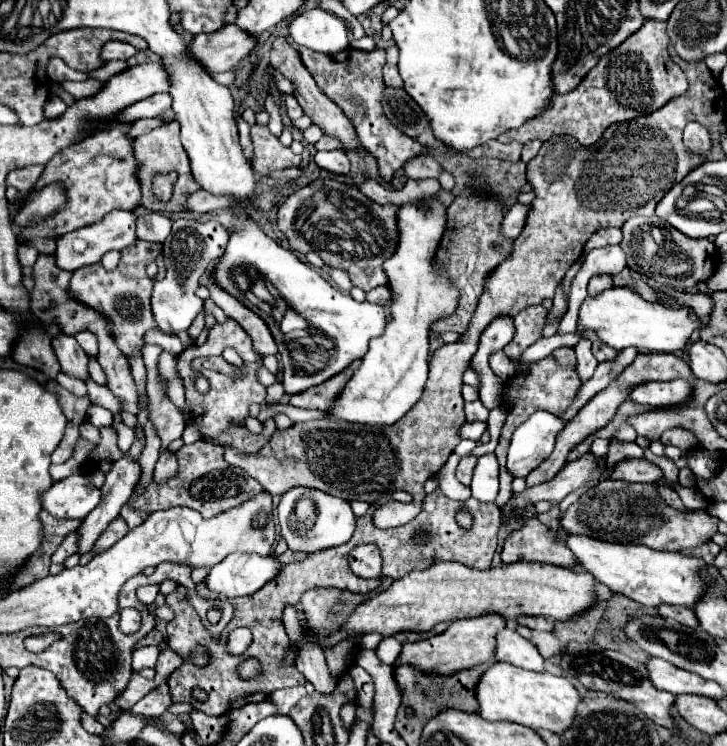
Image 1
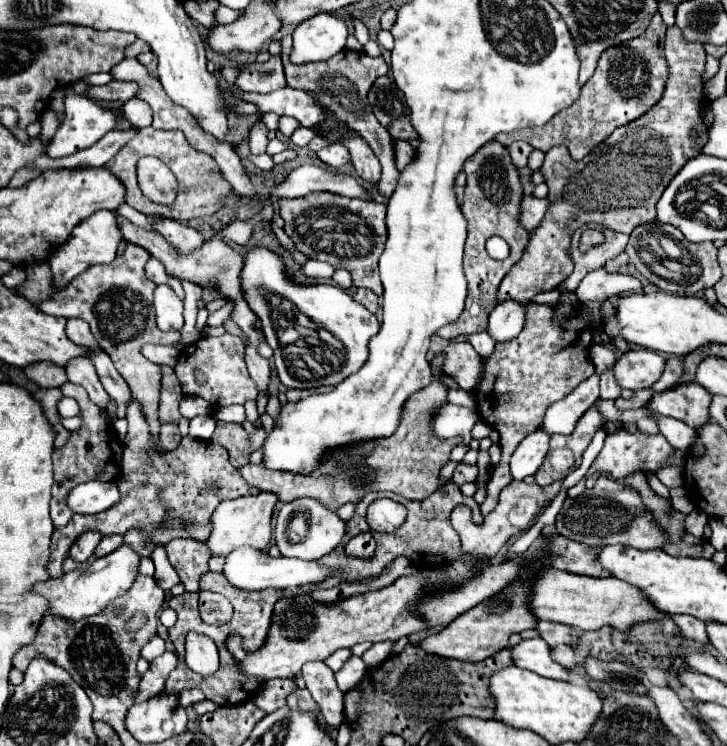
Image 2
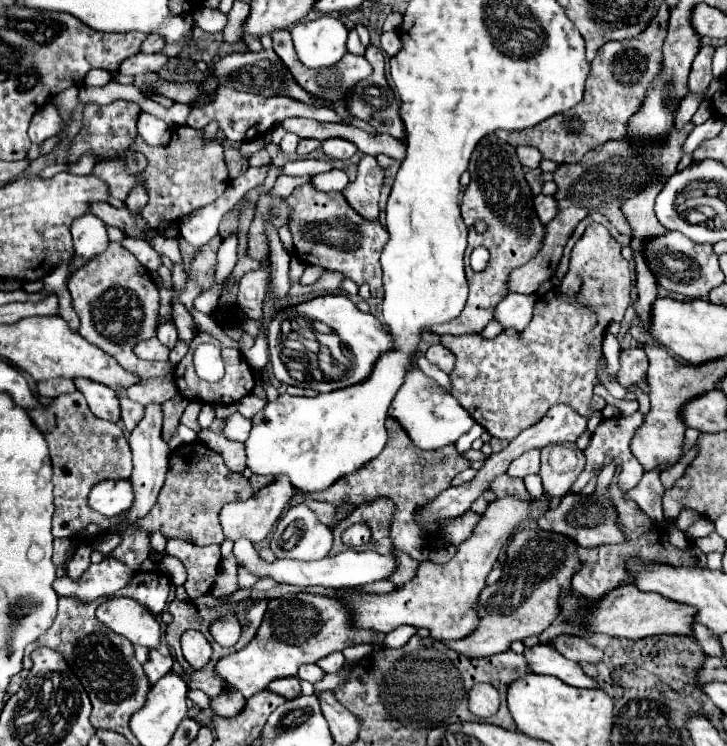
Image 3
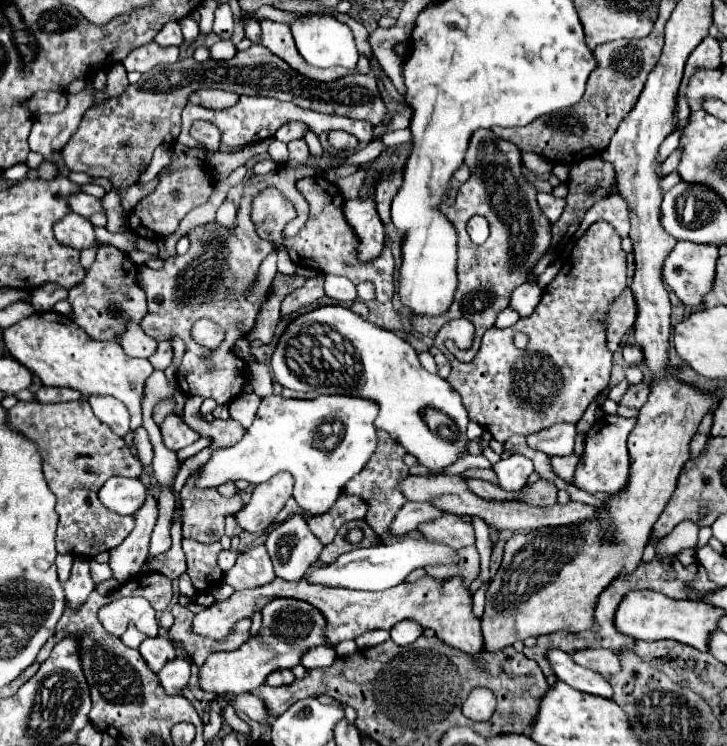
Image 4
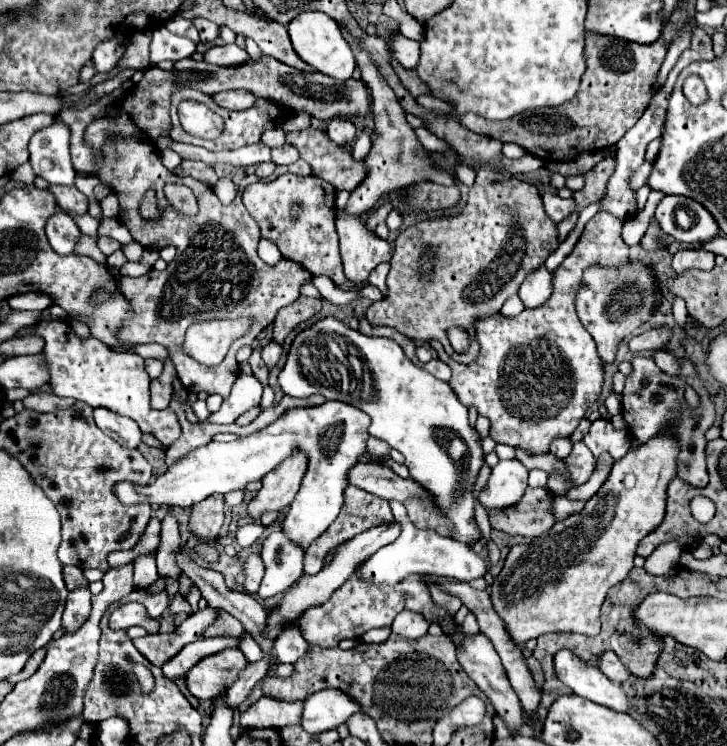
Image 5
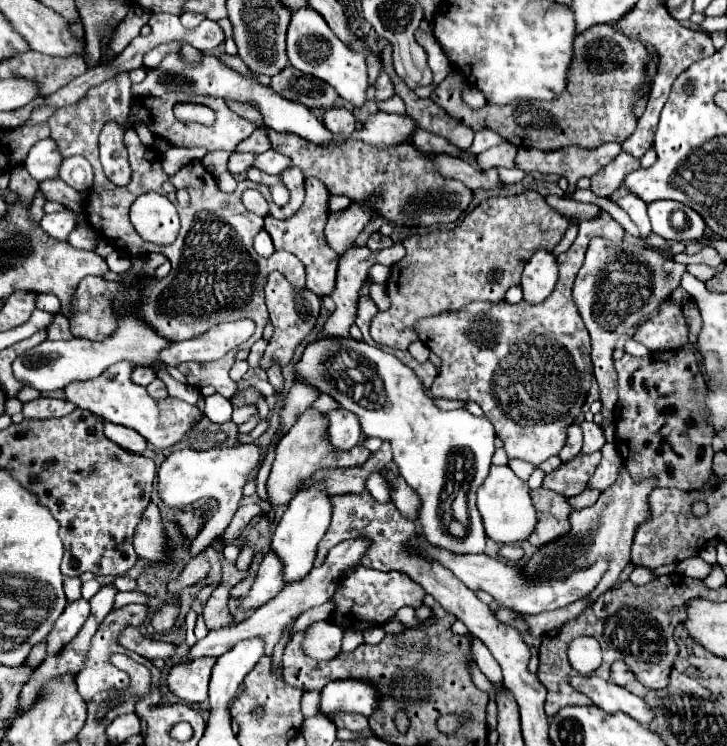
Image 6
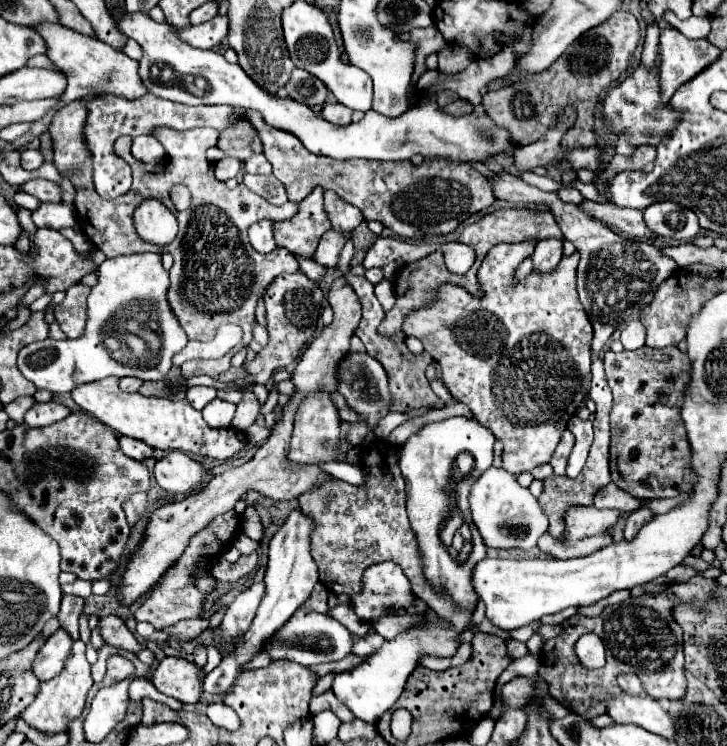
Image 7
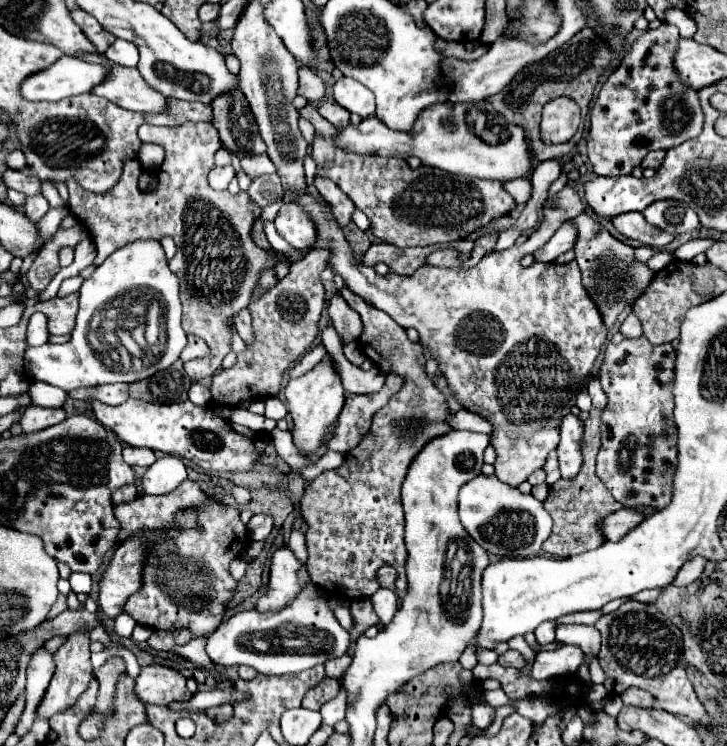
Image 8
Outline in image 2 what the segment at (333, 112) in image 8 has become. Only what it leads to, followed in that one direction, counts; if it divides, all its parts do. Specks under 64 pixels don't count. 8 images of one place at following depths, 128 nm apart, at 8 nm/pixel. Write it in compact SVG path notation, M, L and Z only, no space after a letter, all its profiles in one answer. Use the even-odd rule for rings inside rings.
M334 142L334 144L318 150L318 158L320 158L324 164L328 164L330 168L340 168L340 166L344 166L346 162L350 162L350 152L348 152L348 148L346 148L344 144Z

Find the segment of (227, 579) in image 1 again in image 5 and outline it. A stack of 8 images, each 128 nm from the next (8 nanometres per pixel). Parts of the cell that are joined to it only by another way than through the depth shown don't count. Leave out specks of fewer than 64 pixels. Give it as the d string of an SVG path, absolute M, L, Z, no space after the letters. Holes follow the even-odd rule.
M388 500L388 504L402 532L396 542L380 548L370 560L366 560L366 564L362 564L362 568L356 570L356 574L362 576L366 584L396 584L398 580L410 574L436 574L436 576L450 576L460 582L472 582L488 574L488 562L482 556L478 556L476 550L468 548L466 544L458 544L446 536L440 536L438 532L416 528L408 520L408 514L402 502Z

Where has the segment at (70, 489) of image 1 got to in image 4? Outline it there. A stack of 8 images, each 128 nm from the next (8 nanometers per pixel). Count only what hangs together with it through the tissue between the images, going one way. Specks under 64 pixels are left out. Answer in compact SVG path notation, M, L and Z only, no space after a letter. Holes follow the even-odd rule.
M110 478L100 490L100 500L112 512L134 514L138 508L142 508L146 494L148 488L136 478Z

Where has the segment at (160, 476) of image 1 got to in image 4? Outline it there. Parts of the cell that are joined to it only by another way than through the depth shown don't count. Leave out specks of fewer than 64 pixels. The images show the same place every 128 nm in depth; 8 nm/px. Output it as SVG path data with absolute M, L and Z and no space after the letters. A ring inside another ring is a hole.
M164 398L154 406L154 422L160 424L168 414L174 412L174 400L172 398Z

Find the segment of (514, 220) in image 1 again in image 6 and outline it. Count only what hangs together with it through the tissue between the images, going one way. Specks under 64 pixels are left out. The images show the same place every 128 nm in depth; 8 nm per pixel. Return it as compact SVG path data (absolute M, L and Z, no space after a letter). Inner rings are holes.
M548 196L546 202L548 202L556 212L560 212L562 216L568 216L568 218L578 220L578 222L582 222L582 220L594 220L594 218L598 218L598 216L602 214L602 210L600 210L598 206L594 206L594 204L584 204L584 202L576 202L576 200L566 198L566 196L564 196L564 198Z

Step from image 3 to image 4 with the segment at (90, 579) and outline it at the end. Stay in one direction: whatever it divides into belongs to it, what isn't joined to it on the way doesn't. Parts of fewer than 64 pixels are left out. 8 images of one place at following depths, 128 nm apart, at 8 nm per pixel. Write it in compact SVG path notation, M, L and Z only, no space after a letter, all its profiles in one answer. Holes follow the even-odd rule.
M92 560L92 580L98 584L98 582L104 582L104 580L108 580L108 578L112 578L110 566Z

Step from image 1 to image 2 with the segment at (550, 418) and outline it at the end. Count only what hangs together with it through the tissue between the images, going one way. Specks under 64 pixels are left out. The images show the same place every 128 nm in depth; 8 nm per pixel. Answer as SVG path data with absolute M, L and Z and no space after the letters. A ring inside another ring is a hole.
M538 430L520 442L520 446L514 450L510 458L510 470L514 480L524 480L526 476L536 474L538 466L542 466L542 462L546 460L548 442L550 442L550 436Z

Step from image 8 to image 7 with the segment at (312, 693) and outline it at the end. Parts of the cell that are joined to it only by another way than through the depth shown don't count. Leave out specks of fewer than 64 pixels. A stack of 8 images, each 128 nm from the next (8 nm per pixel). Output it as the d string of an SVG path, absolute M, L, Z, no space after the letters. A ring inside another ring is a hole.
M328 690L328 692L320 694L320 696L312 696L312 700L310 700L310 714L318 714L318 712L322 712L322 710L332 710L332 712L336 712L342 722L354 720L354 714L334 696L332 690Z

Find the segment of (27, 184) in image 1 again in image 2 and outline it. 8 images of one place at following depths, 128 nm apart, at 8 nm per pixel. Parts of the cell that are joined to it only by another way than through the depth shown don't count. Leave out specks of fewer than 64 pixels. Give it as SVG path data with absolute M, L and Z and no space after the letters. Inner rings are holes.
M72 86L62 90L66 92L66 120L46 148L50 158L62 158L88 148L116 124L116 114L110 108L102 108L90 98L86 100L86 96L74 94ZM140 98L128 100L128 102L122 106L122 112L124 112L124 116L126 116L136 128L152 126L152 108L148 106L148 102L144 102L144 100L140 100Z

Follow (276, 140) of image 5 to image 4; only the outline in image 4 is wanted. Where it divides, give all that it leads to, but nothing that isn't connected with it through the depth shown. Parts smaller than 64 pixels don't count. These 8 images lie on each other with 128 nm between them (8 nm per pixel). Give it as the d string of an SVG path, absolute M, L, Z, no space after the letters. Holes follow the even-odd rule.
M290 122L290 124L284 124L282 128L278 128L278 132L274 134L276 140L280 142L290 142L290 140L296 140L296 138L302 138L302 134L306 132L306 124L298 124L298 122Z

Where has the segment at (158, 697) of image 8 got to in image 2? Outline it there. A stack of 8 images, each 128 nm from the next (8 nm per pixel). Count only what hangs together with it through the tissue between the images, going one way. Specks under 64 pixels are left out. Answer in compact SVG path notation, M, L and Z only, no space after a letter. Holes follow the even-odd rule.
M422 574L402 576L394 584L380 588L376 592L354 594L350 598L322 604L312 600L310 594L304 596L286 596L274 604L272 624L266 636L266 642L254 652L238 652L234 660L238 662L238 670L246 678L254 680L272 680L272 678L292 678L300 674L300 668L308 660L326 660L332 652L340 648L352 648L358 642L382 642L382 640L400 640L402 636L410 636L414 632L428 630L422 620L414 620L414 616L406 616L402 608L410 604L410 596L414 592L422 592Z

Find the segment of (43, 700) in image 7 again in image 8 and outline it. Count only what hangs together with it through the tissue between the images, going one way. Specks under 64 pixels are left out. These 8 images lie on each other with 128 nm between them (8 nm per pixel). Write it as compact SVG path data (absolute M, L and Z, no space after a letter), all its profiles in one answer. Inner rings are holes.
M90 630L88 632L74 632L66 638L66 642L56 650L54 654L54 662L56 662L56 672L52 676L52 682L46 690L46 696L42 698L42 704L38 706L38 716L42 718L52 718L54 714L70 708L70 704L74 704L74 700L78 700L78 696L84 692L86 684L92 678L92 668L90 668L90 648L88 648L88 638L90 638Z

